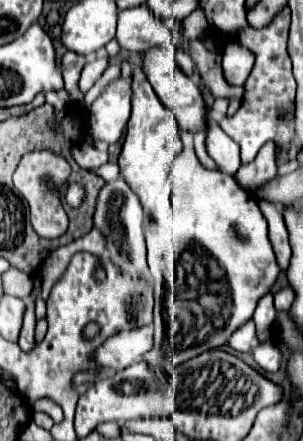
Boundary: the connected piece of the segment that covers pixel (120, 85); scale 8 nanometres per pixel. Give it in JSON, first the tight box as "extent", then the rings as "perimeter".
{"extent":[90,79,130,145],"perimeter":[[[116,79],[90,107],[90,135],[108,145],[120,141],[130,119],[130,81]]]}

